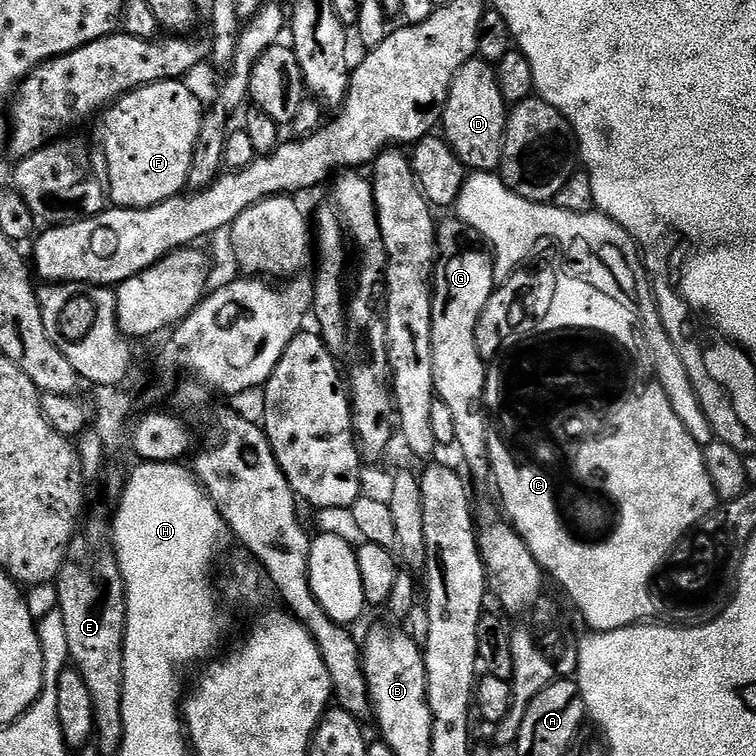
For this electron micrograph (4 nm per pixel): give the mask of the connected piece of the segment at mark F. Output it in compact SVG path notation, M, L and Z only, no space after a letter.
M160 80L156 84L147 84L141 88L136 88L132 92L126 93L120 97L111 106L103 109L99 113L96 124L96 140L100 143L100 152L104 155L104 168L108 171L108 180L106 176L106 196L109 201L117 208L149 208L155 204L161 204L163 200L169 200L172 196L181 195L188 184L188 175L190 174L190 162L194 154L194 146L198 142L198 130L204 121L205 109L200 108L200 100L184 85L180 80Z

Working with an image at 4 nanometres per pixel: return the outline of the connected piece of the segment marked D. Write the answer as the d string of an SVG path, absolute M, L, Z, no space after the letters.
M481 58L466 61L454 74L450 94L444 103L442 135L465 169L472 172L495 173L504 153L504 131L510 108L499 89L496 71L491 63Z

